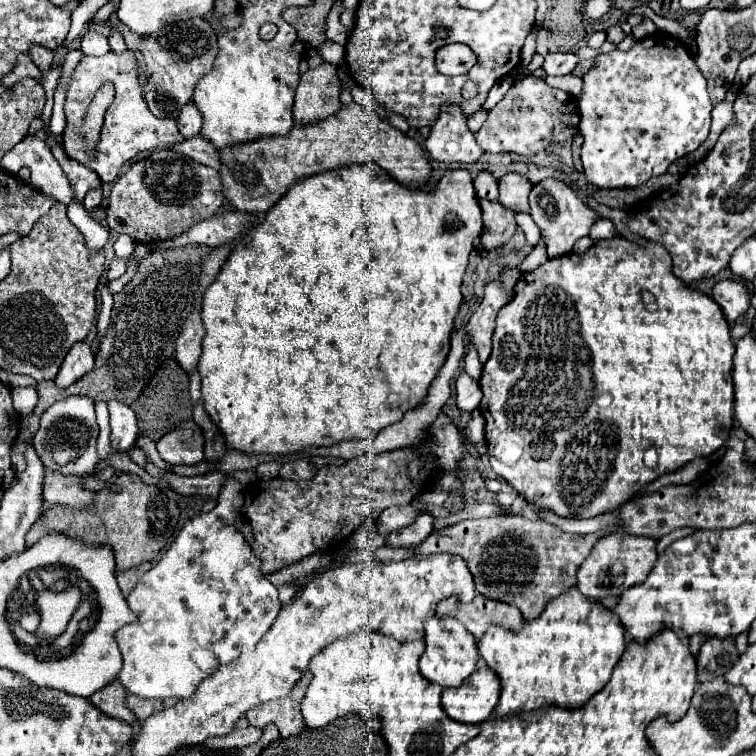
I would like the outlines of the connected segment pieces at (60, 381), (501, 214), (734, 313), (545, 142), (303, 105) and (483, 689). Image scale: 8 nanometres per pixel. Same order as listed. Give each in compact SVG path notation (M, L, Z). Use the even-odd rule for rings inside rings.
M78 341L68 351L66 359L62 361L60 373L58 373L58 377L54 381L56 381L58 387L68 387L76 379L80 379L82 375L86 375L92 367L94 367L94 355L92 355L90 345L86 341Z
M482 201L482 213L484 213L486 233L482 235L480 243L490 251L490 249L500 247L514 235L514 231L516 231L514 211L506 209L498 203L492 203L492 201Z
M724 279L716 283L712 289L712 299L722 307L724 317L730 321L730 325L750 307L748 289L742 281L736 279Z
M528 75L520 83L514 83L510 87L510 91L504 95L504 99L490 109L486 123L476 133L476 141L488 153L536 155L540 151L552 149L554 145L564 145L566 141L574 139L574 135L578 133L578 123L580 123L580 117L576 113L576 99L572 95L568 95L568 93L564 93L560 89L552 89L542 79L538 79L534 75Z
M322 63L308 69L300 77L294 99L294 121L296 123L316 123L334 115L340 109L340 79L338 67Z
M488 667L476 669L462 687L442 693L442 707L450 719L460 723L482 723L498 703L498 675Z

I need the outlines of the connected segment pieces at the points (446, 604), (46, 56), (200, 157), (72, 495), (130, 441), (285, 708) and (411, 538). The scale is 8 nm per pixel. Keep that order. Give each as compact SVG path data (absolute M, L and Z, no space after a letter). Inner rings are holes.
M476 595L470 603L462 603L456 597L442 599L442 603L436 607L436 615L456 617L476 639L484 635L490 623L498 623L510 631L518 631L522 627L522 613L518 607L510 607L508 603L498 603L482 595Z
M36 43L34 47L30 47L28 55L30 55L32 61L40 67L40 71L48 71L48 69L52 67L52 63L54 63L54 53L52 53L50 49L38 45L38 43Z
M196 135L192 139L184 139L182 143L170 147L170 149L178 151L178 153L184 153L184 155L192 157L194 161L202 163L202 165L208 165L208 167L214 167L214 169L220 167L220 159L218 159L216 147L210 141L206 141L202 135Z
M46 469L44 479L44 509L60 503L70 507L86 507L92 503L92 491L80 487L82 477L66 477Z
M116 399L108 403L108 411L110 411L110 429L112 429L110 445L114 451L126 451L128 447L134 445L138 437L136 415L130 407L126 407L124 403L118 403Z
M310 671L292 687L290 695L270 701L266 705L258 705L246 713L246 719L254 727L266 727L268 723L274 723L282 737L298 735L304 729L304 717L300 713L300 701L306 693L308 683L312 681Z
M420 513L418 519L410 525L410 527L402 527L402 531L394 531L386 537L386 545L388 547L410 547L420 543L422 539L426 539L426 535L430 535L432 527L434 527L436 517L430 513Z

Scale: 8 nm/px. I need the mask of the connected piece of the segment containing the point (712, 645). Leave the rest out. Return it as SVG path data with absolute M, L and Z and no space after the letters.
M728 635L724 639L710 637L706 643L702 643L698 653L698 679L710 681L716 677L722 677L738 659L736 649L736 637Z

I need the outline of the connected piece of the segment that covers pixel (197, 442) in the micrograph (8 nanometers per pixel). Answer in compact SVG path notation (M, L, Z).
M194 421L182 423L182 427L164 435L156 449L160 457L172 465L194 465L204 459L204 435L202 429Z

